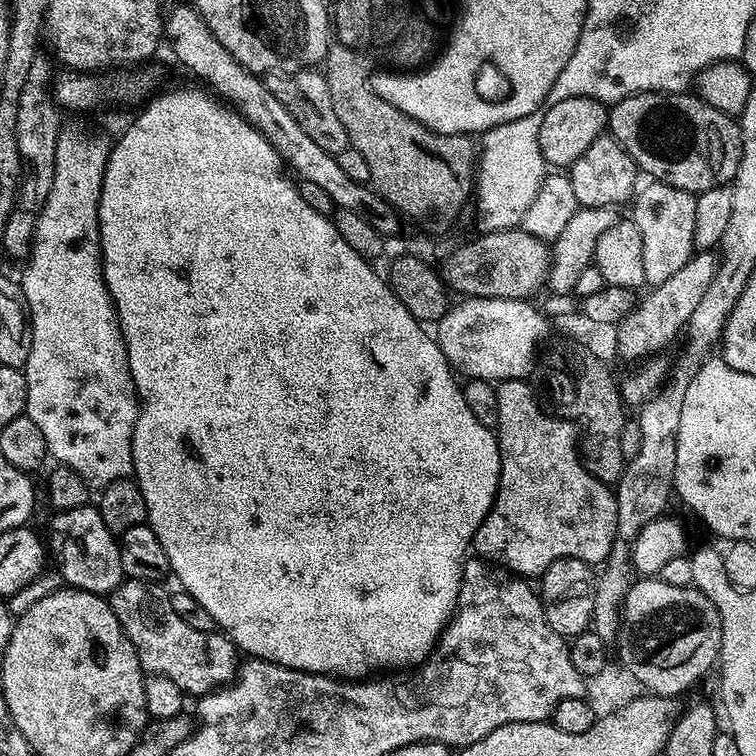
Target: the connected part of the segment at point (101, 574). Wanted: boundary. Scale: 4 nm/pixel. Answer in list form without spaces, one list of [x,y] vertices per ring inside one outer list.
[[[86,503],[80,508],[56,512],[52,520],[52,533],[46,536],[46,544],[50,549],[50,556],[56,559],[55,571],[60,573],[60,579],[65,585],[80,588],[84,592],[95,592],[97,594],[110,594],[119,584],[123,584],[126,577],[122,570],[122,558],[120,557],[120,546],[117,537],[102,522],[102,514],[99,507]]]

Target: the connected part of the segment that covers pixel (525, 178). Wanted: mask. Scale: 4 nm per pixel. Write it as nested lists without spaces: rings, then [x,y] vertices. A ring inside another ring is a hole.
[[[543,111],[526,114],[526,118],[499,124],[483,133],[484,148],[482,144],[476,179],[478,199],[475,201],[476,220],[480,223],[481,233],[515,228],[530,210],[530,204],[534,202],[534,196],[538,194],[546,175],[544,155],[540,149],[543,117]]]

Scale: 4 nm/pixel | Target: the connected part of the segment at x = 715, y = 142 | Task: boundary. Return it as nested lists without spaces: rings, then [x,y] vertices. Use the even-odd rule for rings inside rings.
[[[639,92],[638,95],[628,96],[618,103],[611,105],[608,113],[608,132],[616,141],[630,154],[631,158],[637,164],[641,173],[649,172],[653,181],[661,184],[669,184],[678,190],[686,190],[693,194],[699,194],[706,190],[714,190],[714,186],[723,184],[731,185],[736,179],[736,171],[740,165],[740,125],[733,117],[728,116],[725,112],[714,110],[705,100],[700,99],[696,94],[685,94],[683,92]]]

